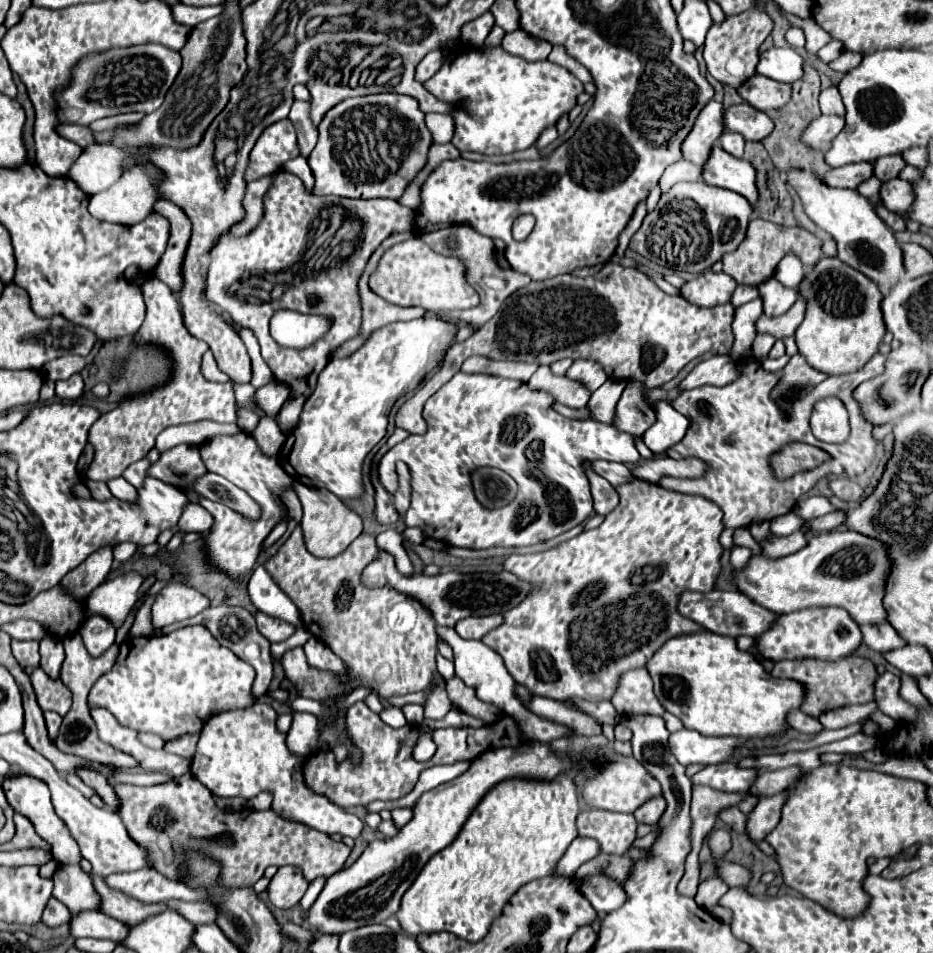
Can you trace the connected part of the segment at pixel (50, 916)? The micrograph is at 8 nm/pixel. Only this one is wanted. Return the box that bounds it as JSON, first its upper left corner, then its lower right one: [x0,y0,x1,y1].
[43,898,71,928]

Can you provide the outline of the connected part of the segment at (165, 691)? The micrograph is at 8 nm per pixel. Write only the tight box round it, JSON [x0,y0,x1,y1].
[89,622,255,742]

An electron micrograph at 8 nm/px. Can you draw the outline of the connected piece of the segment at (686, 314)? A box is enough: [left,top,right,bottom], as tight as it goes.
[395,262,733,434]

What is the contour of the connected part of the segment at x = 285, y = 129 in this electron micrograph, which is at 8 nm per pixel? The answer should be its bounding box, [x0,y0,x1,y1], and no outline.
[245,118,299,180]

